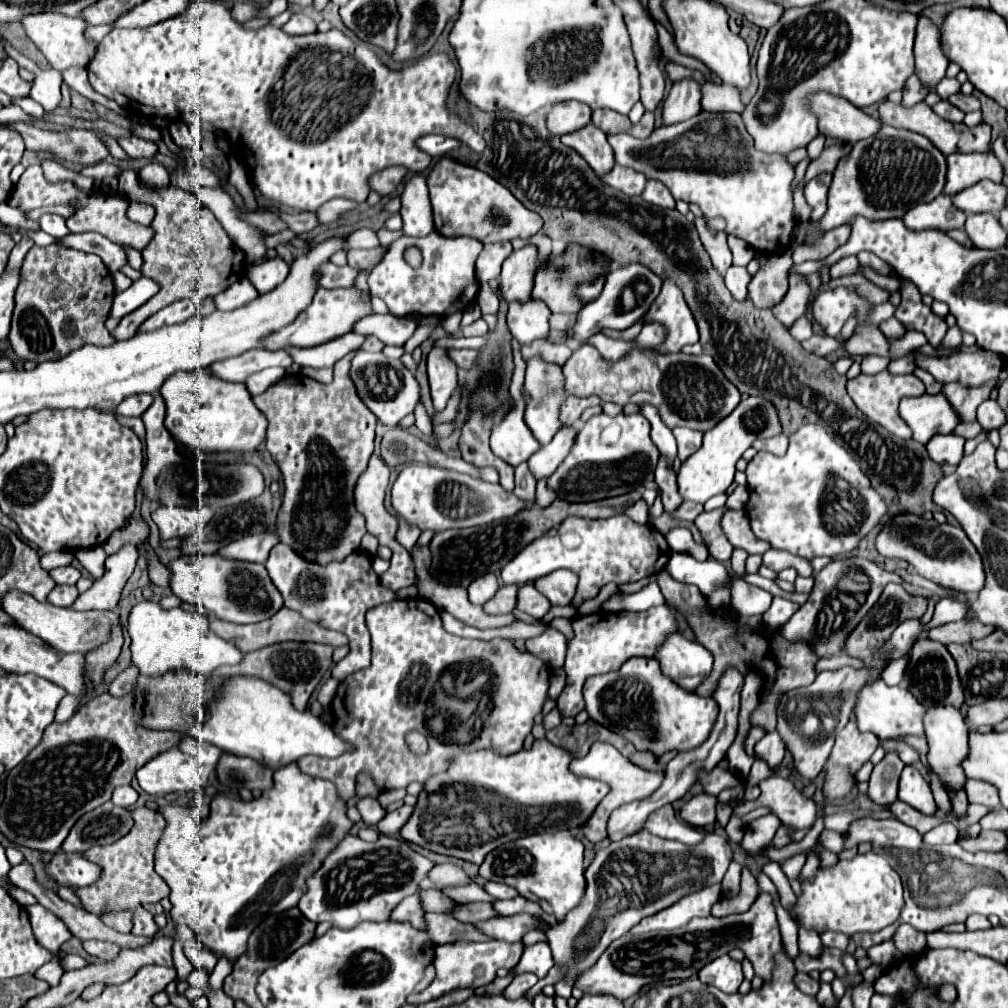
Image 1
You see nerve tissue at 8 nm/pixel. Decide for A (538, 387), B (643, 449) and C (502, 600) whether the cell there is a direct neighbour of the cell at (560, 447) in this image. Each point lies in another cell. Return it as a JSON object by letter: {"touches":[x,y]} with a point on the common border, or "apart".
{"A":{"touches":[553,437]},"B":{"touches":[566,454]},"C":"apart"}

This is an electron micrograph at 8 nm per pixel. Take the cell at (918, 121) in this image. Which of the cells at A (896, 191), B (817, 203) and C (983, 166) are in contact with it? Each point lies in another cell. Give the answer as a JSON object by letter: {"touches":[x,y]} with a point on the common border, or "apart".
{"A":{"touches":[919,134]},"B":"apart","C":{"touches":[968,152]}}

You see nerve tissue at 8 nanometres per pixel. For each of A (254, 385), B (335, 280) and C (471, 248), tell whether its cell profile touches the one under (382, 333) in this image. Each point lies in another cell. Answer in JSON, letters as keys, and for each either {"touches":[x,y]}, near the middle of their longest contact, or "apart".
{"A":"apart","B":"apart","C":{"touches":[397,316]}}

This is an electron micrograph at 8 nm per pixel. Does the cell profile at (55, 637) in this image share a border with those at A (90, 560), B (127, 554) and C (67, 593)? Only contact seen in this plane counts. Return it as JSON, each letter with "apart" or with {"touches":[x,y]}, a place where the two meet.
{"A":"apart","B":{"touches":[93,609]},"C":{"touches":[57,605]}}

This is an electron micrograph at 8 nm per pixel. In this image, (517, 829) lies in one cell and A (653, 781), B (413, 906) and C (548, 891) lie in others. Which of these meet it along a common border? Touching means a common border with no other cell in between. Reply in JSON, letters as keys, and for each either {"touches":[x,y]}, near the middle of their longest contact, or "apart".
{"A":{"touches":[590,778]},"B":"apart","C":{"touches":[521,837]}}

